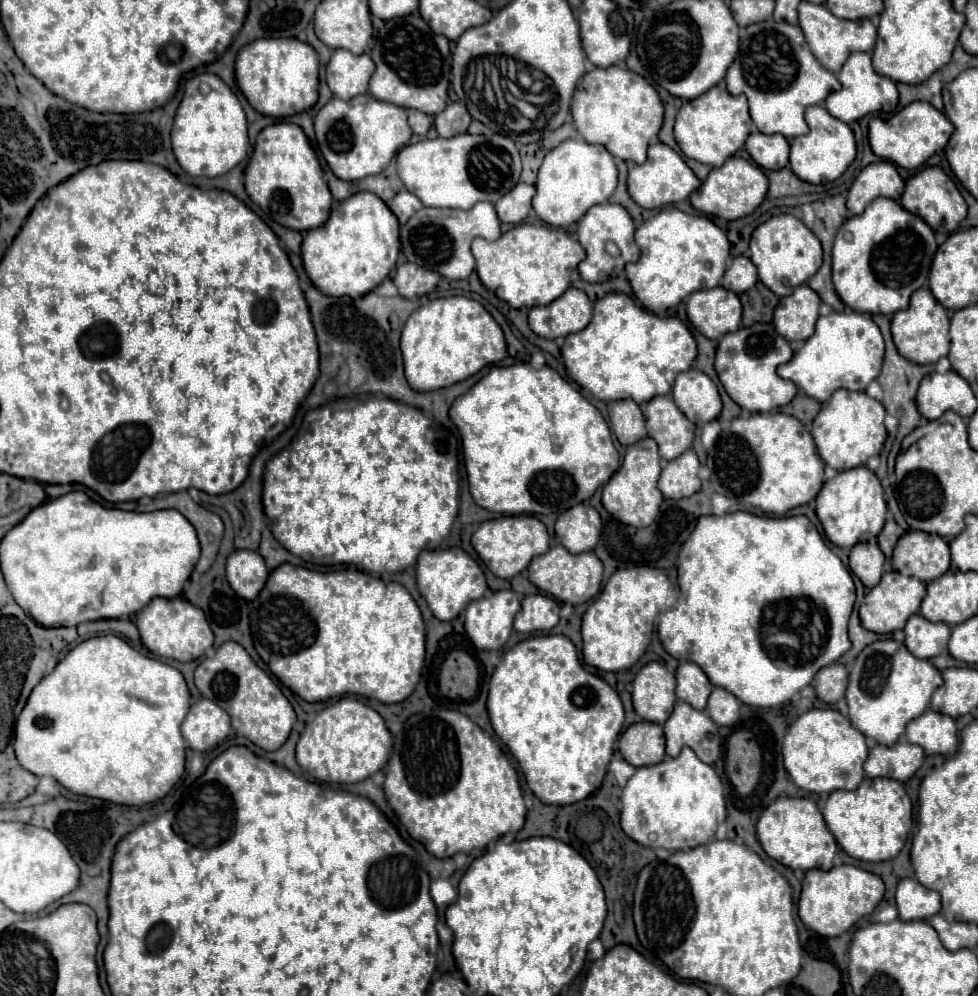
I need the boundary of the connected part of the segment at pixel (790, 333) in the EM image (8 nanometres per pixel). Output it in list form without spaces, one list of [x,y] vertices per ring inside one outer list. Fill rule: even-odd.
[[[799,285],[789,297],[779,301],[773,313],[773,325],[777,333],[781,333],[793,345],[807,341],[813,335],[819,317],[819,305],[821,299],[817,293],[807,285]]]

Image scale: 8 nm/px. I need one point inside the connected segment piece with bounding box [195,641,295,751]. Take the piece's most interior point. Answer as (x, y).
(258, 710)

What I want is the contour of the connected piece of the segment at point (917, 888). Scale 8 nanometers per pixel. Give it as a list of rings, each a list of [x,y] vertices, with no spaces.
[[[909,877],[899,881],[895,901],[897,901],[901,921],[927,919],[941,911],[939,893],[923,887],[917,879],[909,879]]]

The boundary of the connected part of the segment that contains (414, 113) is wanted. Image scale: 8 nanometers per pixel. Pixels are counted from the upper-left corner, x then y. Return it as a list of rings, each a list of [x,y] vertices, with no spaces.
[[[409,109],[407,113],[409,113],[409,125],[411,125],[413,133],[427,135],[427,131],[431,127],[431,117],[425,115],[425,113],[421,113],[421,111],[417,111],[417,109]]]

